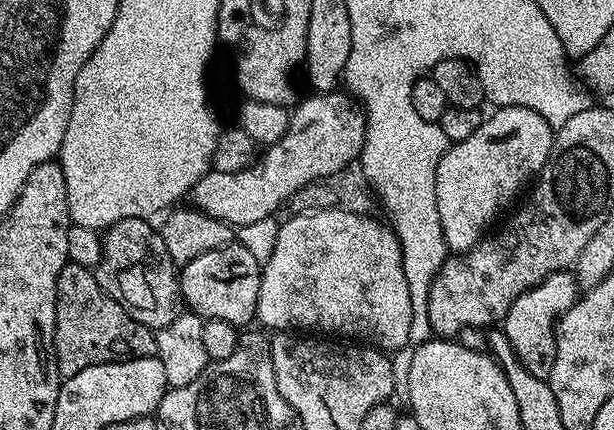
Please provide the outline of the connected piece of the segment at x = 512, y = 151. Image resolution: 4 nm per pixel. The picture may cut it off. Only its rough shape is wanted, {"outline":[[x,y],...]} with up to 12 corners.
{"outline":[[503,106],[436,168],[454,252],[550,161],[555,127]]}

